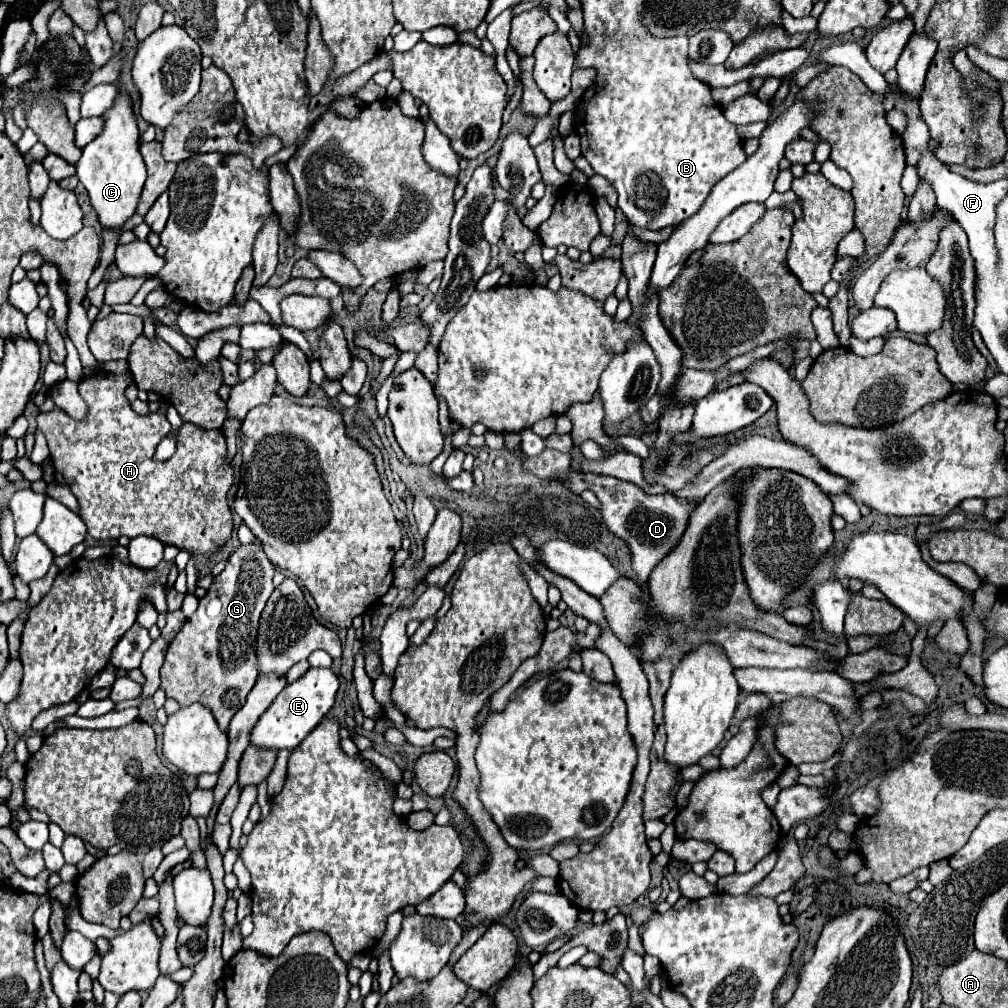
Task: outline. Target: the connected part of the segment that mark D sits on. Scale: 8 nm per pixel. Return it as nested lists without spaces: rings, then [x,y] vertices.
[[[547,449],[539,457],[531,457],[527,463],[523,463],[523,469],[531,471],[533,475],[541,479],[567,479],[567,485],[573,493],[577,493],[577,487],[589,487],[599,503],[601,503],[601,515],[607,525],[607,529],[625,541],[625,545],[631,551],[631,567],[637,575],[637,583],[643,585],[651,571],[655,569],[655,563],[659,559],[665,559],[683,537],[683,529],[687,529],[687,517],[691,517],[691,511],[699,503],[683,503],[681,499],[675,499],[675,495],[649,495],[641,487],[629,481],[621,481],[615,477],[595,475],[595,473],[577,473],[571,467],[571,457],[567,453]]]

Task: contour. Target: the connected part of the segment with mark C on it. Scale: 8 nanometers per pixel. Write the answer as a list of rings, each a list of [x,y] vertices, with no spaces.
[[[119,91],[113,107],[103,113],[103,131],[83,149],[75,167],[79,181],[89,191],[91,205],[97,211],[101,225],[119,229],[135,213],[147,177],[145,163],[139,153],[139,127],[133,113],[133,101],[125,91]]]

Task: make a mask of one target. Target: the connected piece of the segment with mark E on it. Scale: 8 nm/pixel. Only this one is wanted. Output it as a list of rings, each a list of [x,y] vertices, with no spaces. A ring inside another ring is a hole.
[[[309,669],[295,683],[287,685],[271,707],[259,717],[257,725],[249,735],[249,745],[259,749],[295,749],[311,729],[331,711],[335,703],[335,693],[339,689],[339,679],[331,669]]]

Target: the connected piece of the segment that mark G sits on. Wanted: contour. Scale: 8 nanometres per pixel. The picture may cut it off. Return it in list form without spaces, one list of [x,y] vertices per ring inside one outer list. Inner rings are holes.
[[[257,541],[241,543],[227,559],[223,573],[215,577],[207,595],[199,601],[195,615],[185,621],[169,645],[161,667],[161,689],[165,689],[167,697],[177,699],[181,707],[195,701],[211,707],[215,721],[223,729],[243,707],[257,681],[255,635],[259,615],[275,589],[271,581],[273,573],[275,567]]]

